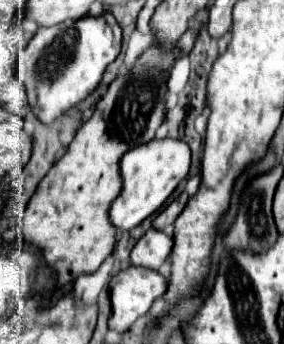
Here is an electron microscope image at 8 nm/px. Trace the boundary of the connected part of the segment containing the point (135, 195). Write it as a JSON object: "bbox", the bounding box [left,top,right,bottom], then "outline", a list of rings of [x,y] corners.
{"bbox":[110,138,190,230],"outline":[[[164,138],[164,140],[150,140],[138,148],[128,150],[120,160],[122,172],[122,192],[110,206],[110,222],[118,230],[132,230],[144,218],[154,214],[166,198],[176,190],[176,186],[188,176],[190,170],[190,148],[182,140]]]}

